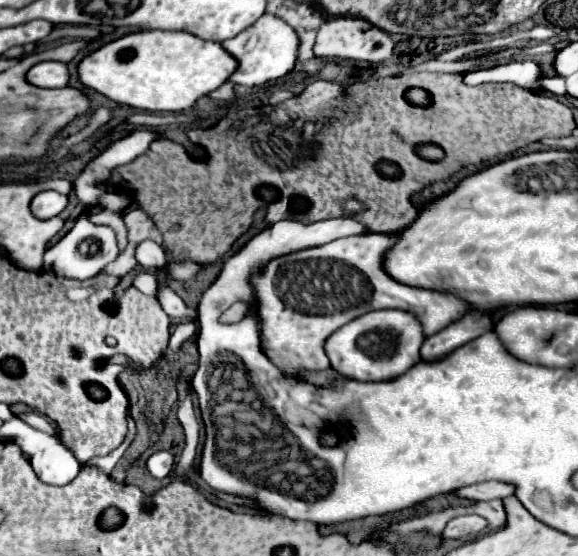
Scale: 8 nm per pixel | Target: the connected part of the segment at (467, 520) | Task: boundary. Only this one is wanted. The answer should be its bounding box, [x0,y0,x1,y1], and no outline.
[442,514,488,540]

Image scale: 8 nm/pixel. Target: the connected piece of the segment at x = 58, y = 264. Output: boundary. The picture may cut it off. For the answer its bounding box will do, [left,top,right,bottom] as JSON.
[44,214,118,280]

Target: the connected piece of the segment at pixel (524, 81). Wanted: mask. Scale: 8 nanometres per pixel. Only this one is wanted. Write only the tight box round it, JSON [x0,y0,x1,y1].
[462,60,540,90]

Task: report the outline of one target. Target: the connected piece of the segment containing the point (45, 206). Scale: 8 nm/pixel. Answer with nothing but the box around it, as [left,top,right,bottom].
[32,190,68,220]

